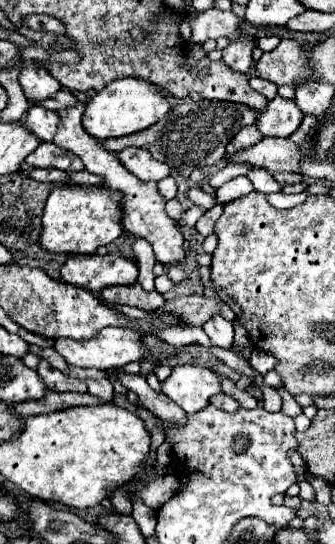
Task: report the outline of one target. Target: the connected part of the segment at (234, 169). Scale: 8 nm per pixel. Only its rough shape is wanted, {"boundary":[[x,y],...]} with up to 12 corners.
{"boundary":[[229,163],[218,171],[209,184],[222,184],[250,171],[246,164]]}

